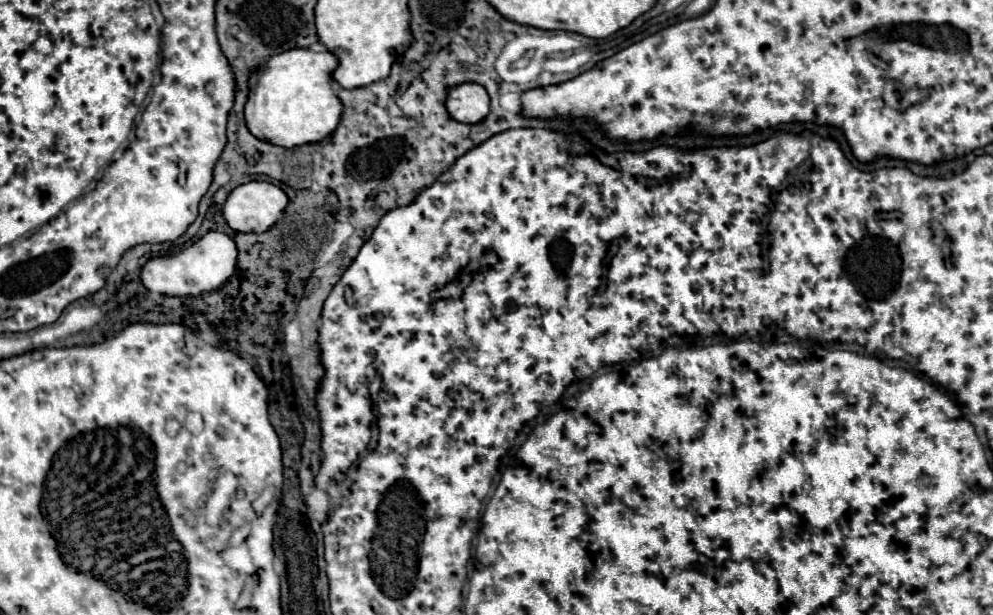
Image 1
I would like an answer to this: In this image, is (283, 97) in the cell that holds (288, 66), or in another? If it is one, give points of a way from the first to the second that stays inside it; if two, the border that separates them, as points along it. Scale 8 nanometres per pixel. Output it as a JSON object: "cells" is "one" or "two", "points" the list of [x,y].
{"cells":"one","points":[[294,82]]}

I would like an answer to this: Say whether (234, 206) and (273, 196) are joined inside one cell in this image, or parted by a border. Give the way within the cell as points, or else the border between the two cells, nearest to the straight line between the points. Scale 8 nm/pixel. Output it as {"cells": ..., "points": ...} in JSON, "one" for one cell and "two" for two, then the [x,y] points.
{"cells":"one","points":[[252,204]]}

